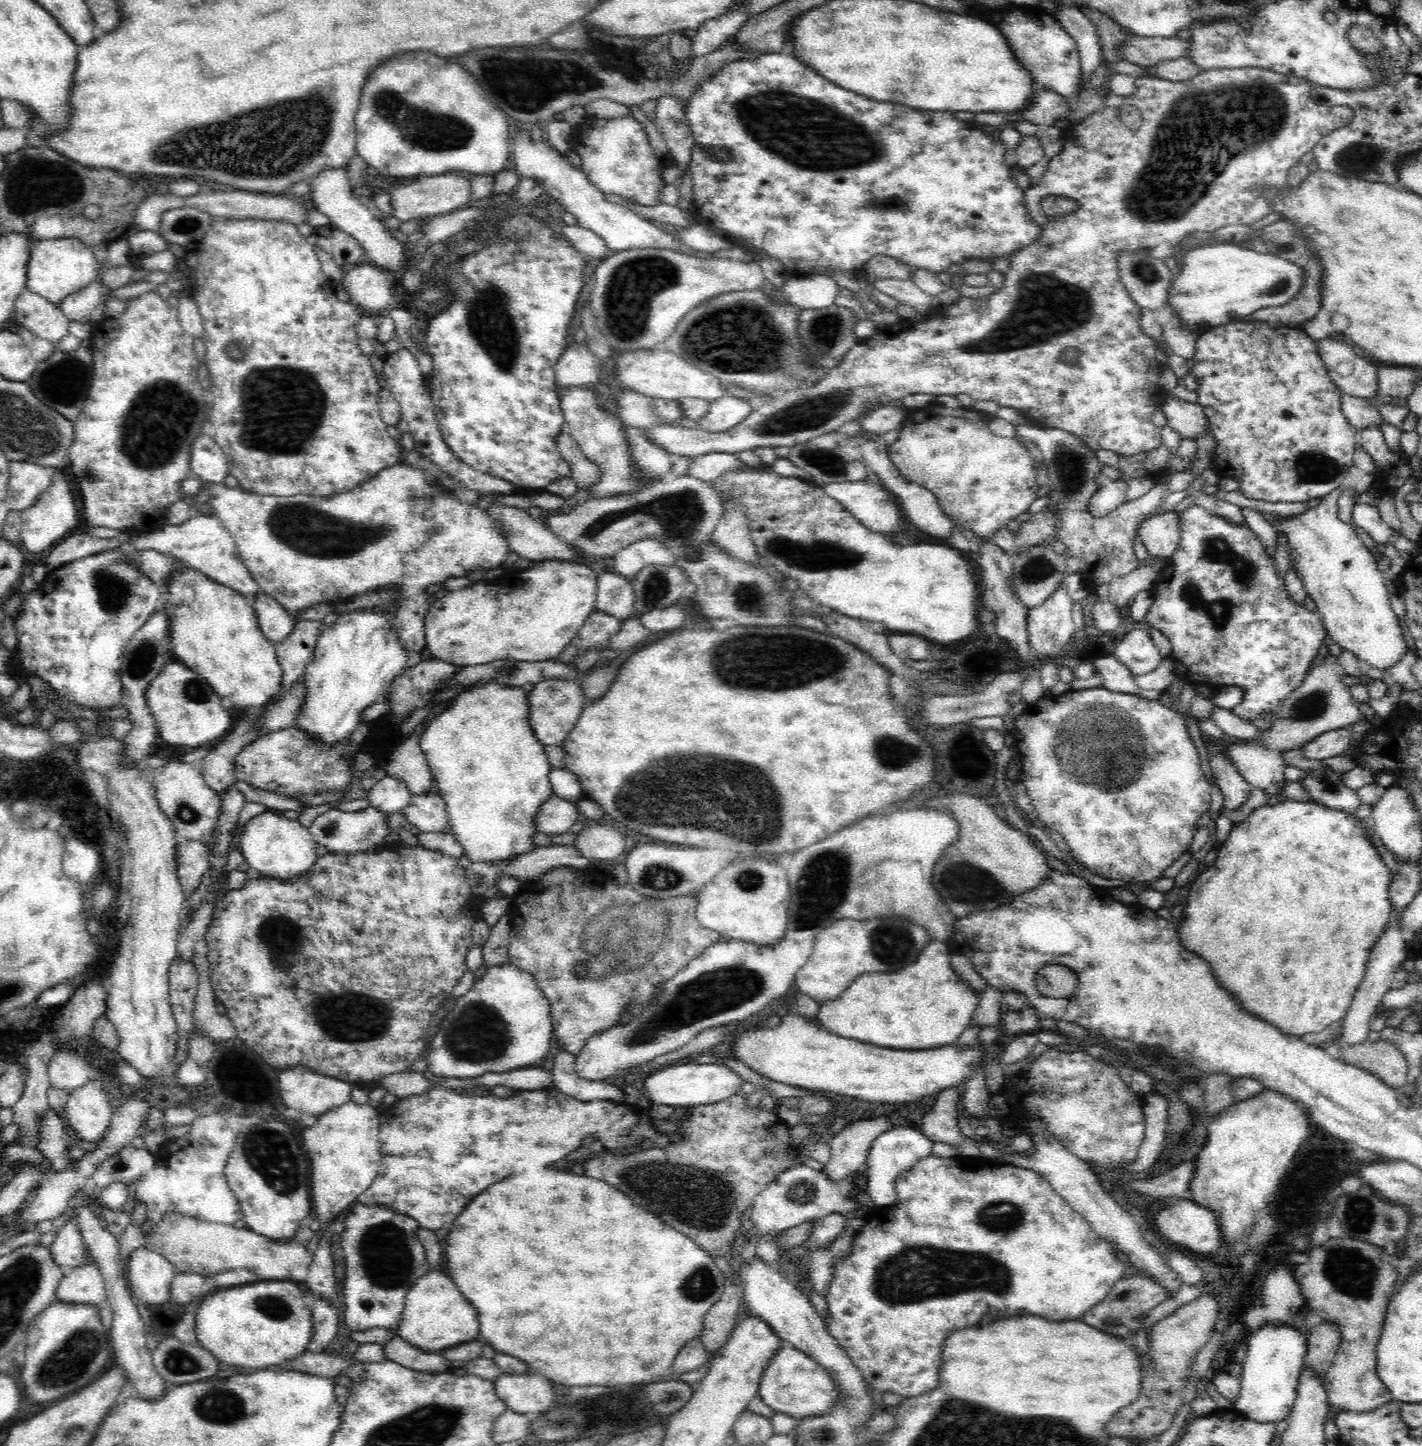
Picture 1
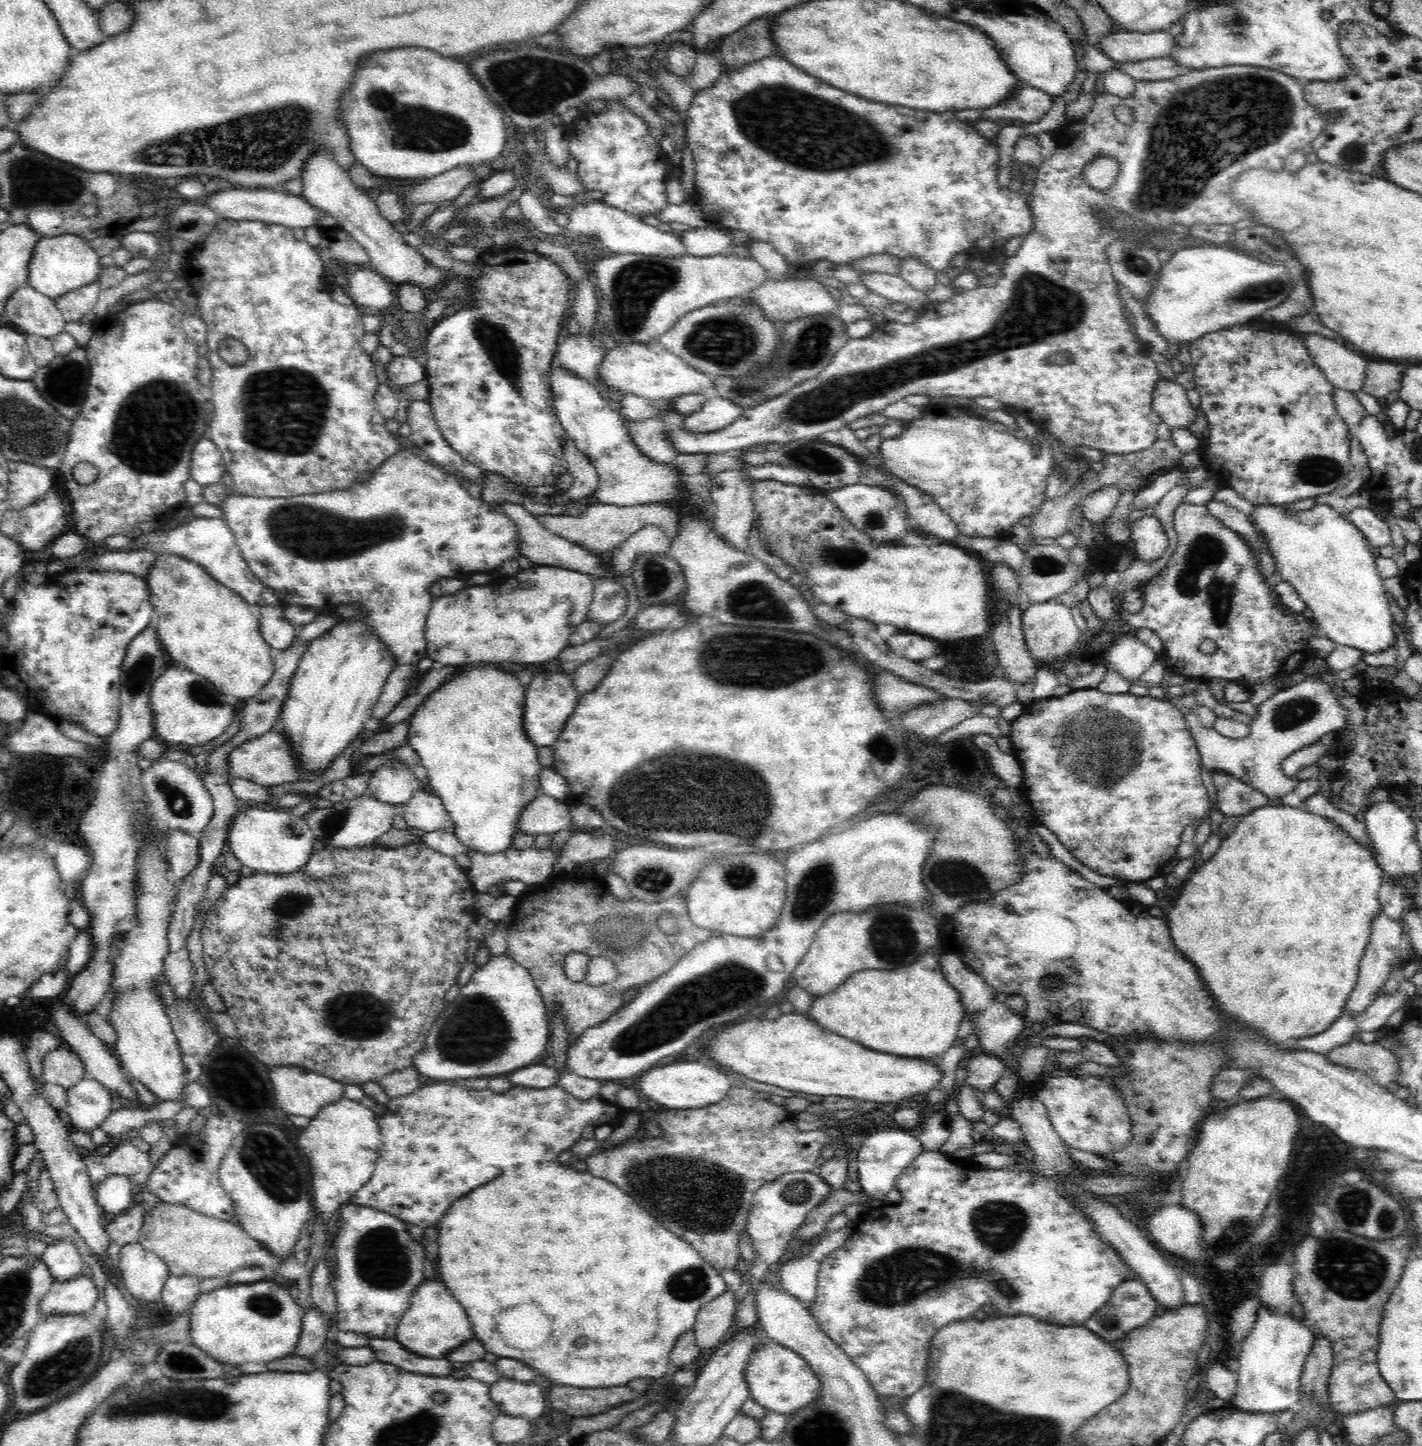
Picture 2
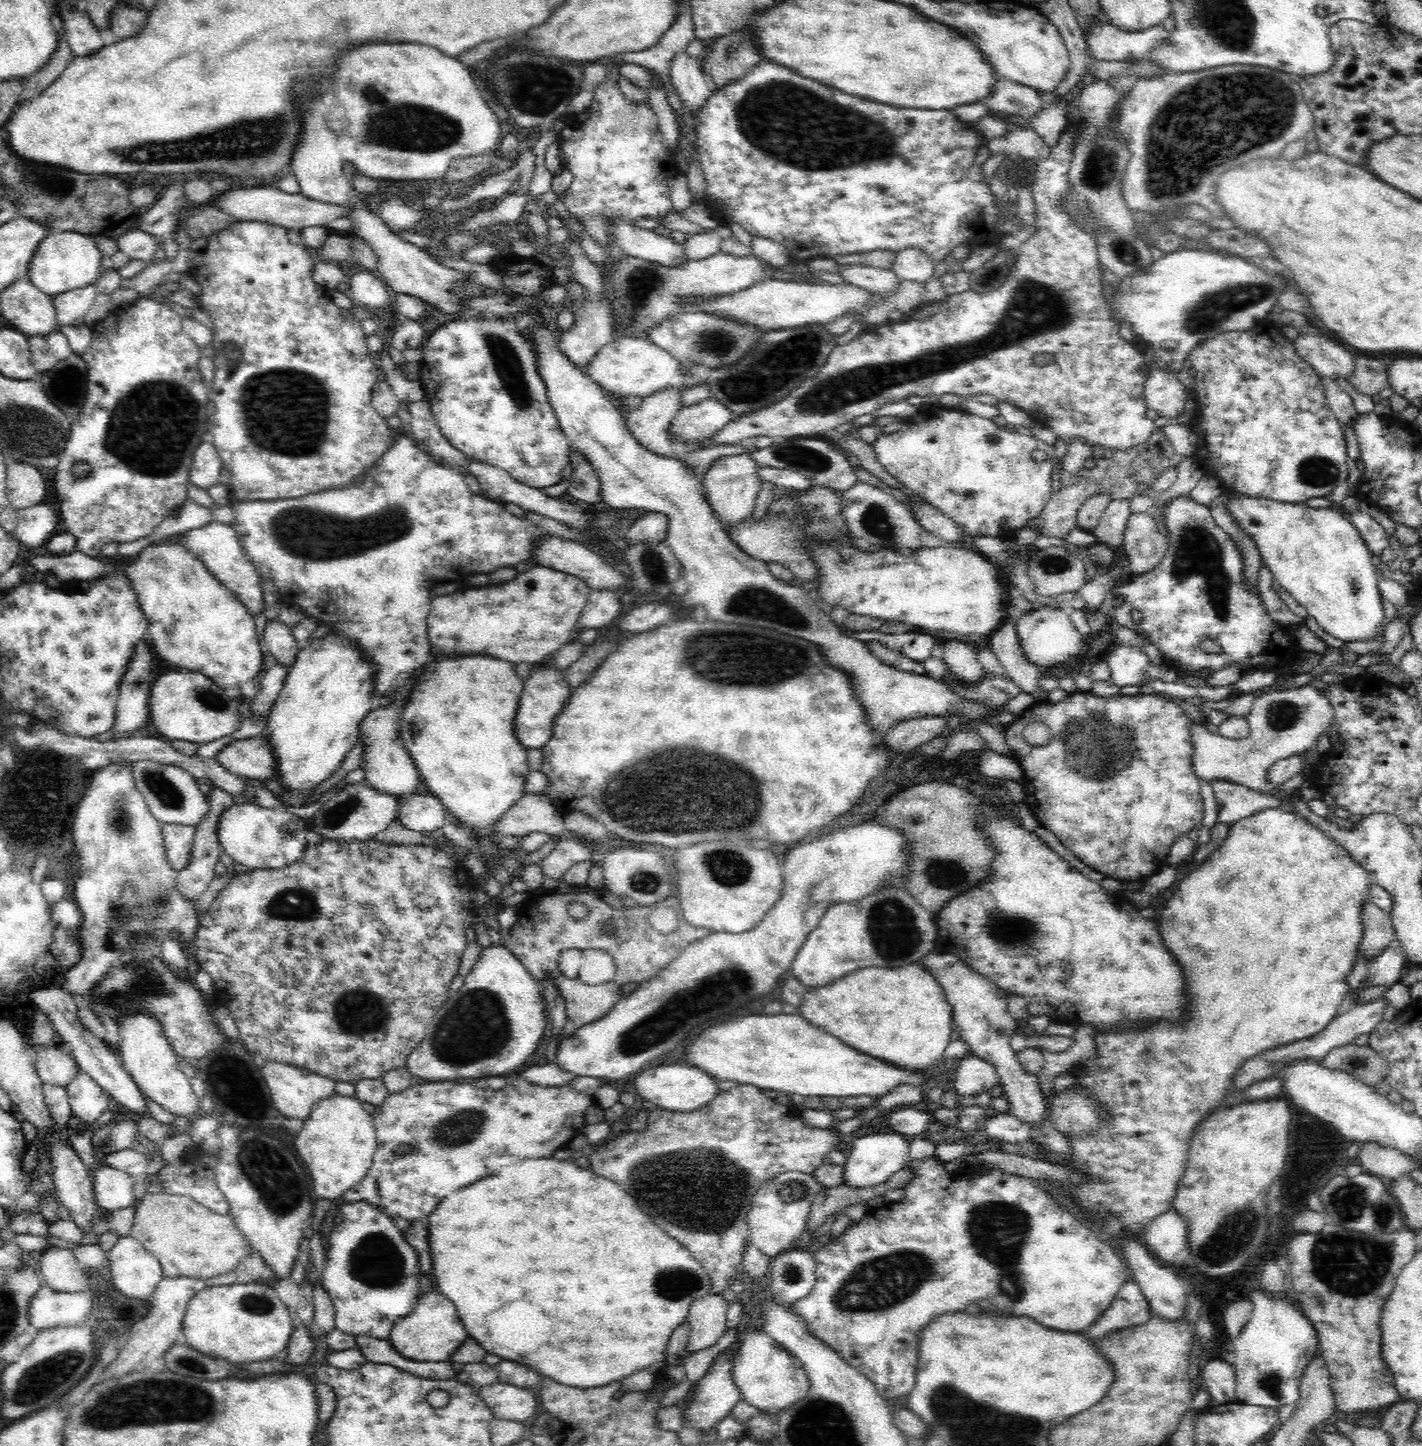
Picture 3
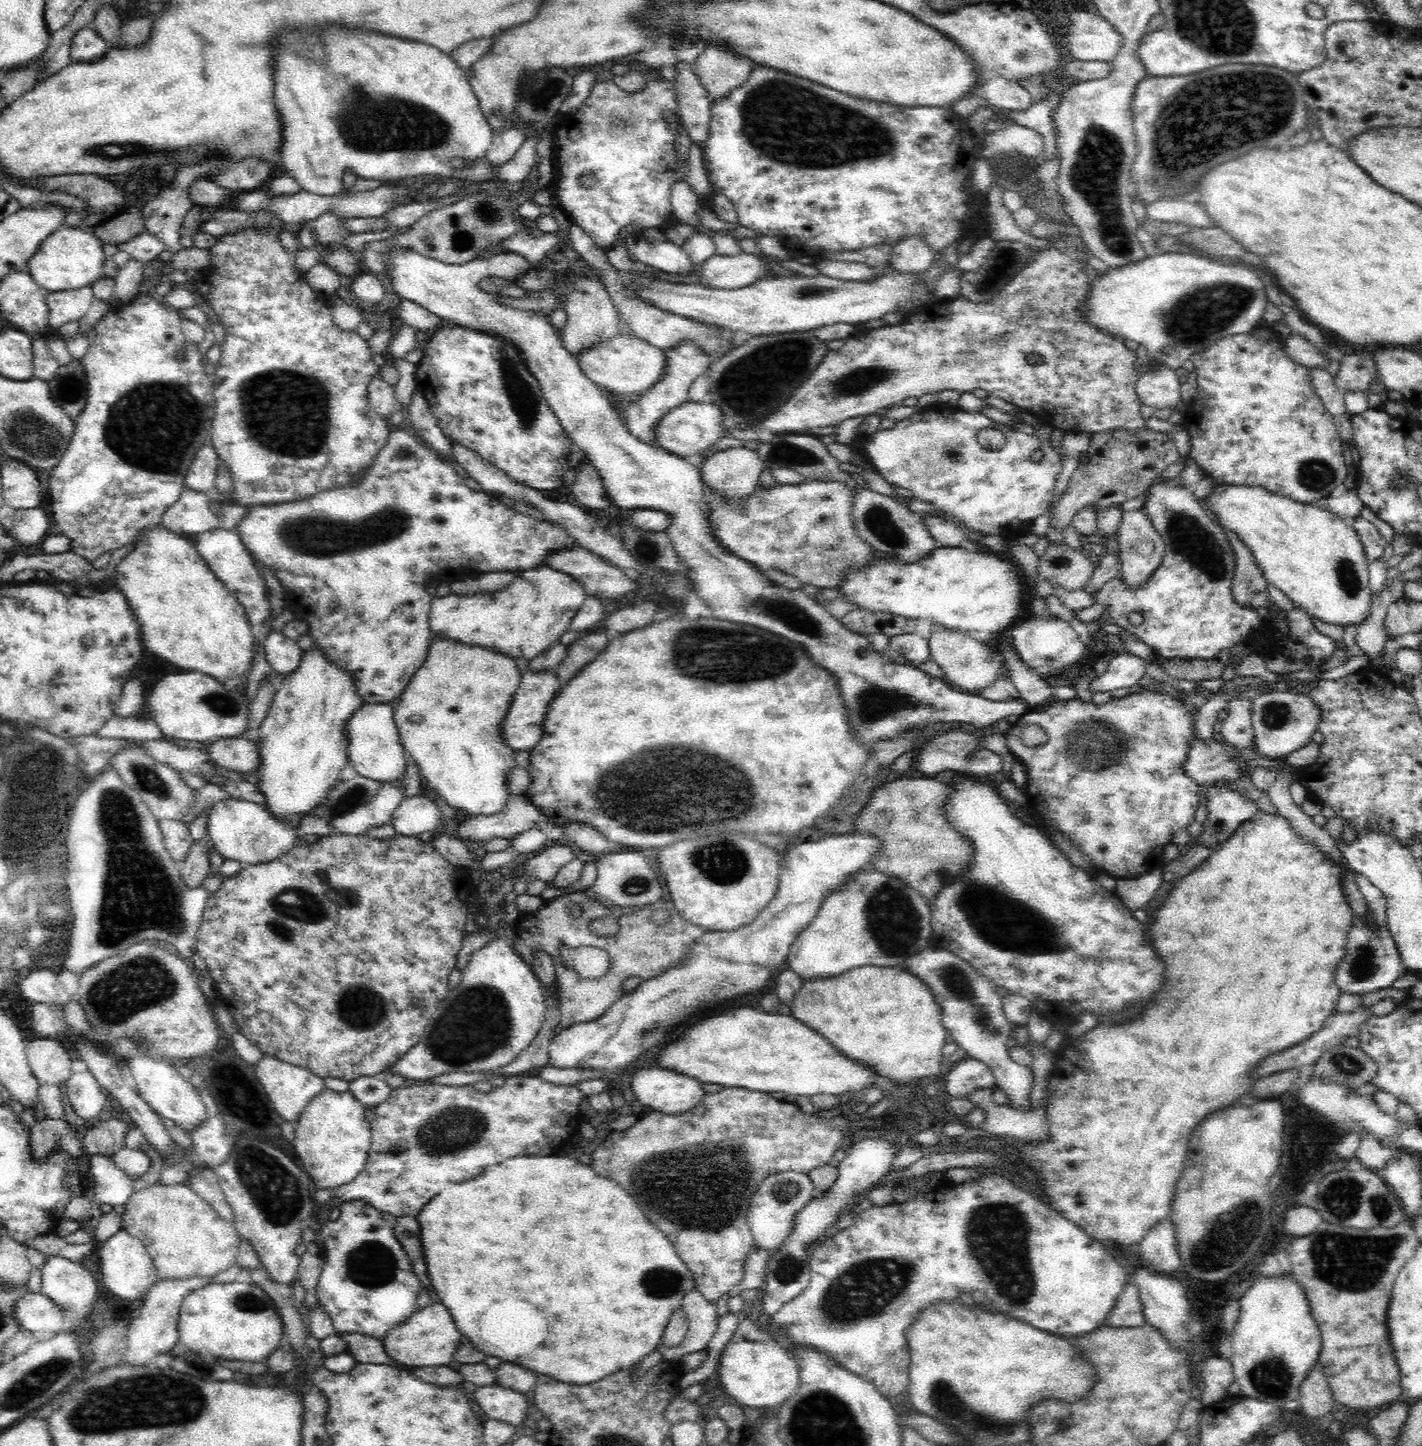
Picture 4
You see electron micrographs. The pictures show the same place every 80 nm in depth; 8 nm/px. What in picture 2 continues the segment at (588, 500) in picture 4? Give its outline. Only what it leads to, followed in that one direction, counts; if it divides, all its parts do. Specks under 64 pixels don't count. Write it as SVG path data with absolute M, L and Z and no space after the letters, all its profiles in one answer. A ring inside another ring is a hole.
M568 438L564 441L564 457L567 463L567 472L573 476L573 483L565 490L570 499L576 498L574 502L580 504L582 498L593 496L599 485L599 476L590 460L574 445L574 441Z

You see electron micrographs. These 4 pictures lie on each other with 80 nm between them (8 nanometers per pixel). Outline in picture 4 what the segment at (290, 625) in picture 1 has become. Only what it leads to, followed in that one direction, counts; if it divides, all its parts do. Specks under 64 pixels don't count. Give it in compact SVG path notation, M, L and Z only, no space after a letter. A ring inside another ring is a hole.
M273 630L263 641L266 659L271 670L281 676L296 670L300 666L303 650L296 641L290 640L281 630Z

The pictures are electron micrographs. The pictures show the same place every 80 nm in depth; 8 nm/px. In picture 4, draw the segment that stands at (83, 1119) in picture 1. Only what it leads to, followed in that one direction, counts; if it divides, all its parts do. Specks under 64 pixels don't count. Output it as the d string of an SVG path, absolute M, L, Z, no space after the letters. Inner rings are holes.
M88 1071L72 1074L67 1081L67 1096L78 1116L93 1120L109 1106L108 1093Z

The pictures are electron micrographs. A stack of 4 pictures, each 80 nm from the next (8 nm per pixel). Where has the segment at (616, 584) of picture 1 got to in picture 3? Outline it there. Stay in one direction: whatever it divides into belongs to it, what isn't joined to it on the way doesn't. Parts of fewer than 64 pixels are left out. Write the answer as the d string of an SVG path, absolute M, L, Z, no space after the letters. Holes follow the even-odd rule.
M618 589L592 591L578 620L578 628L600 628L616 621L622 613Z

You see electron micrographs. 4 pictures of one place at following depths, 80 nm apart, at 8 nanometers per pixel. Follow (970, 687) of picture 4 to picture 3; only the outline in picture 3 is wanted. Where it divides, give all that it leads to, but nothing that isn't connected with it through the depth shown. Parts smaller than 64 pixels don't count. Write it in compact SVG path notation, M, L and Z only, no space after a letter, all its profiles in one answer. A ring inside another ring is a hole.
M948 640L942 644L942 654L948 668L948 677L968 685L976 684L984 678L984 670L978 663L978 654L972 646Z

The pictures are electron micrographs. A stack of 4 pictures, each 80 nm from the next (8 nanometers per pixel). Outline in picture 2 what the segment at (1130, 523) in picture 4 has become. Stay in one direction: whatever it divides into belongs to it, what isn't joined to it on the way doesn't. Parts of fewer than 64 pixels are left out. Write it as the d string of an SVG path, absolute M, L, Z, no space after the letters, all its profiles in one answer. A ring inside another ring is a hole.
M1136 515L1132 519L1131 530L1134 541L1134 556L1136 559L1152 562L1158 560L1168 546L1166 531L1156 515Z

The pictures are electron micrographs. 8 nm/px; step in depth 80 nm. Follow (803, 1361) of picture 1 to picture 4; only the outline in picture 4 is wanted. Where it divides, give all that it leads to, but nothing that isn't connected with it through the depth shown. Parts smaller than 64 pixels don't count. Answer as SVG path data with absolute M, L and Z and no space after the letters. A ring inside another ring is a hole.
M746 1304L744 1310L740 1310L740 1326L720 1354L719 1381L728 1396L732 1396L731 1402L738 1406L759 1409L780 1407L798 1392L801 1368L792 1357L792 1352L771 1338L768 1331L758 1330L758 1325L750 1320L750 1308L752 1306Z

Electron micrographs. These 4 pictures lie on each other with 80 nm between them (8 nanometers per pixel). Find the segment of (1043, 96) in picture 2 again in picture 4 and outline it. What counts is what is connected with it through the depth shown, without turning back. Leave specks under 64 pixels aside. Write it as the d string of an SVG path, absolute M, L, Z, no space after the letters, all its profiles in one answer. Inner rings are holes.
M1004 78L990 79L982 86L980 95L990 106L1012 110L1028 110L1034 106L1034 100L1023 83Z

